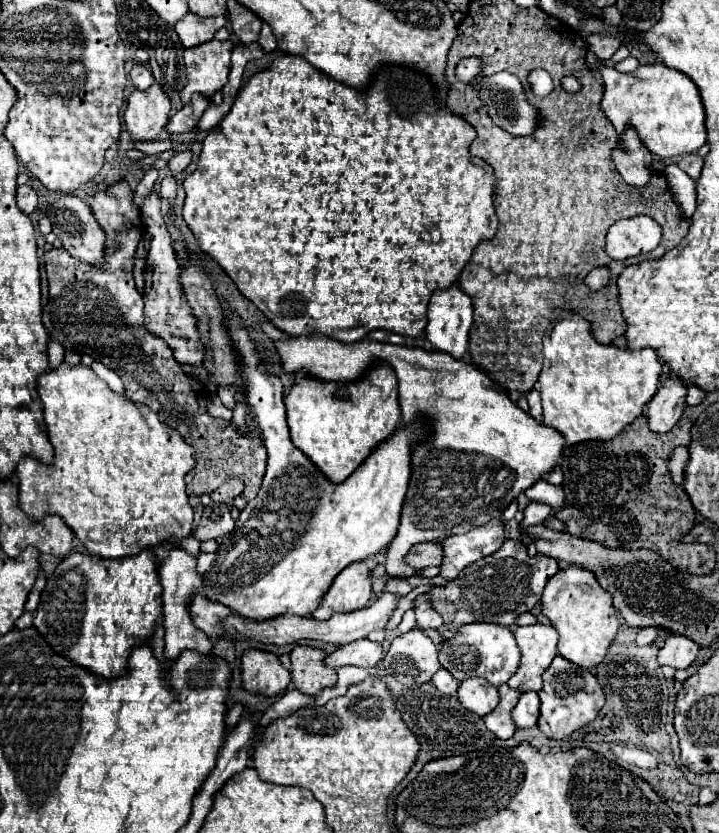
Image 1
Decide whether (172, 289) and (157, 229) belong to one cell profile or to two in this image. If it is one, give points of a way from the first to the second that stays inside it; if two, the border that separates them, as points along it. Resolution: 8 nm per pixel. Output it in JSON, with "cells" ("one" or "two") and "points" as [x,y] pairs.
{"cells":"one","points":[[167,259]]}

